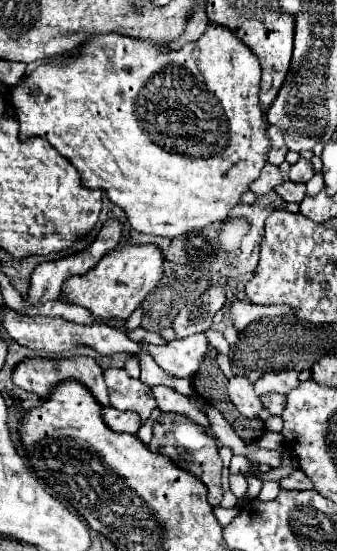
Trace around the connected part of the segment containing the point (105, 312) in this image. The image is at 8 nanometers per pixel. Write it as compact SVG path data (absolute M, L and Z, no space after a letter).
M122 245L104 255L86 275L70 277L62 287L62 295L90 309L98 319L128 319L130 313L162 279L164 263L166 261L158 245Z

